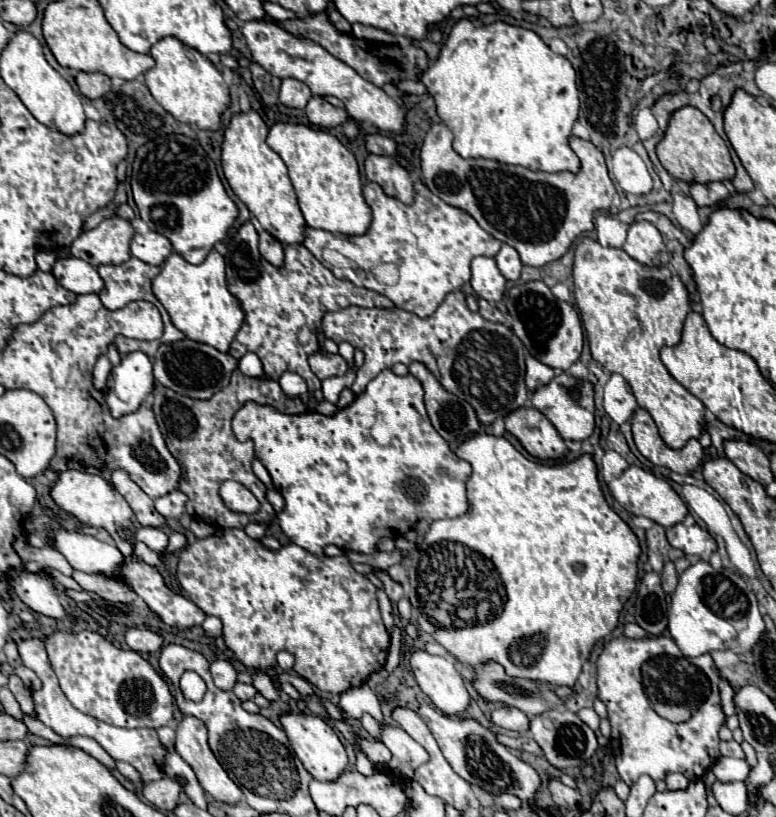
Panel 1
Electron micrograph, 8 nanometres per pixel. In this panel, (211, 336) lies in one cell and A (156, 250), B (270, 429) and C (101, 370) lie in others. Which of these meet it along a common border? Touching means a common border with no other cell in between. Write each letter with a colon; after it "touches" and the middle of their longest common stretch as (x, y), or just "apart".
A: touches (166, 258)
B: apart
C: apart

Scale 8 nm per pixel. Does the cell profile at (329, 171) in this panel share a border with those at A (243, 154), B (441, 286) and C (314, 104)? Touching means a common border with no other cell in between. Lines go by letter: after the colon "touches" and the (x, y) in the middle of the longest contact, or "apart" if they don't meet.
A: touches (287, 174)
B: touches (351, 235)
C: touches (318, 127)

